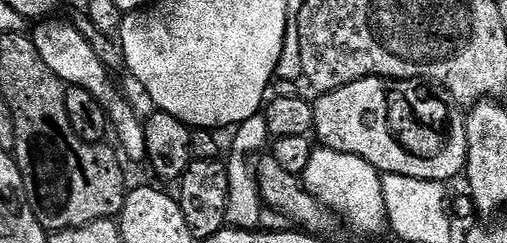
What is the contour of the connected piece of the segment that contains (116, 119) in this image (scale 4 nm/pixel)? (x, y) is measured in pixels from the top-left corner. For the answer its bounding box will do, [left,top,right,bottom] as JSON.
[30,18,148,161]

